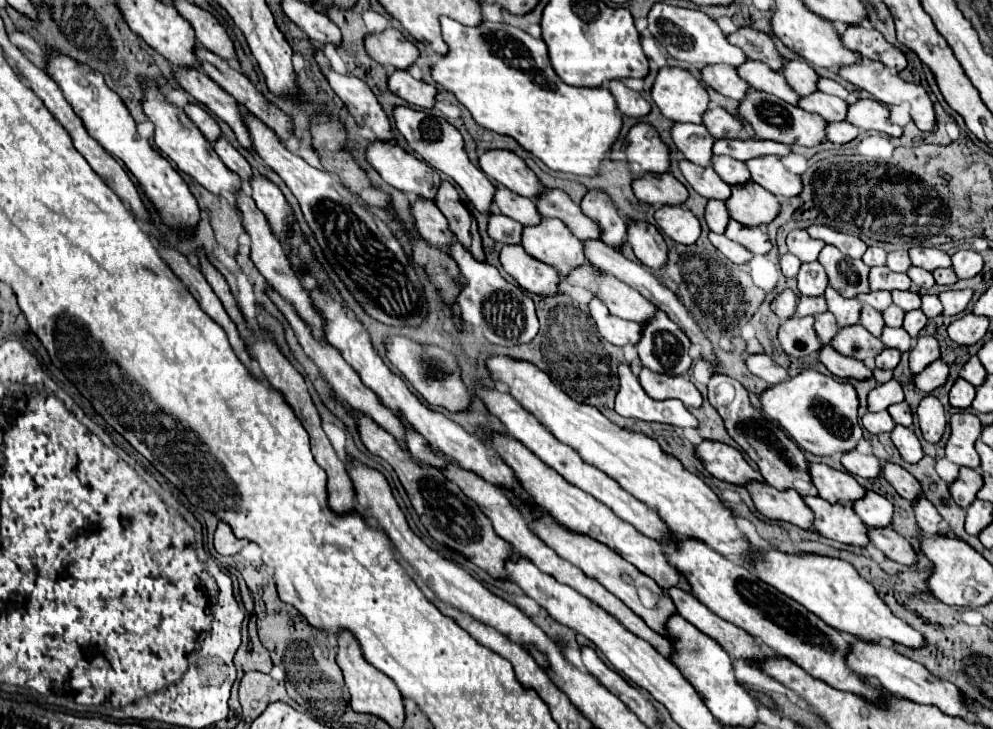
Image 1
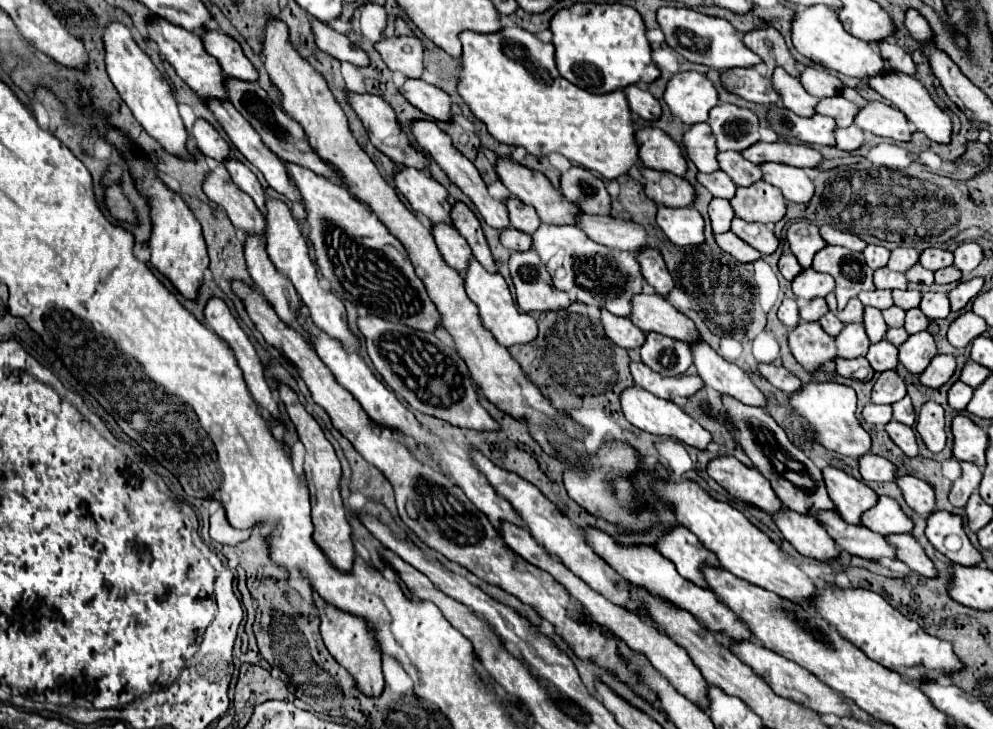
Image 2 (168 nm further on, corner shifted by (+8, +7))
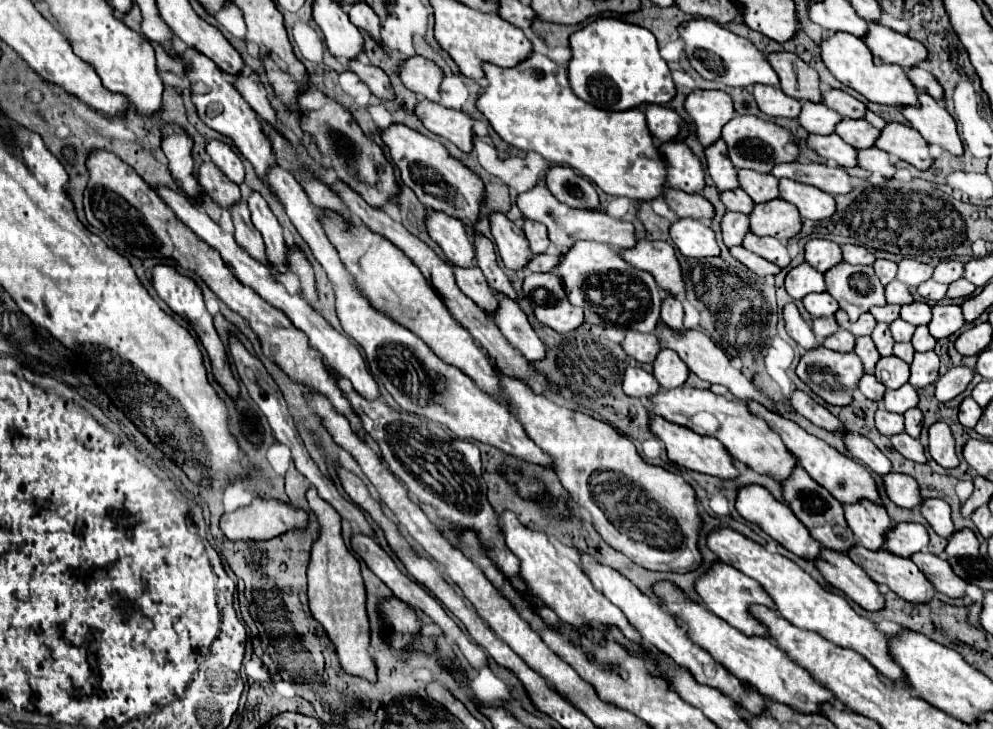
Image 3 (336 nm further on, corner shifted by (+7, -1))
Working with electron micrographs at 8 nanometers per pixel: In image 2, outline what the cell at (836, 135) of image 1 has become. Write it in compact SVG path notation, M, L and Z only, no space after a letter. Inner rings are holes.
M852 124L848 128L836 128L834 140L836 140L836 148L850 152L850 150L856 150L858 146L862 146L866 142L866 136L858 126Z

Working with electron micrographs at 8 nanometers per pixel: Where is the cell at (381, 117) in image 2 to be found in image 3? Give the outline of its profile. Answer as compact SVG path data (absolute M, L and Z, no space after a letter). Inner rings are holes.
M393 124L391 128L383 130L381 136L401 172L401 180L417 194L419 202L427 210L443 212L451 218L461 220L463 224L475 224L479 220L479 212L485 202L485 186L481 178L463 162L453 158L439 140L431 140L401 124Z

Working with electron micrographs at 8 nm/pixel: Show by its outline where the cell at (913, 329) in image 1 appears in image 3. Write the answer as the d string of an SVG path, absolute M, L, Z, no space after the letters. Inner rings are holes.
M919 326L919 328L915 330L915 336L913 336L911 344L913 344L913 348L915 348L917 352L929 352L929 350L935 348L937 340L929 334L927 326Z

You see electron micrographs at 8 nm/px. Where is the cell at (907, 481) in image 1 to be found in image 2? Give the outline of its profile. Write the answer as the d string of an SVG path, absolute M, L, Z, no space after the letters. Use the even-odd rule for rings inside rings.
M904 474L904 476L896 476L896 484L902 490L906 504L920 516L928 516L932 510L936 510L934 490L932 486L928 486L928 482L918 480L916 476Z

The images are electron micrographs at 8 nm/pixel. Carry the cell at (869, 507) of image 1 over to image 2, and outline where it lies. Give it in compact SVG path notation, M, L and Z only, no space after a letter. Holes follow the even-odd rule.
M880 496L876 506L872 506L870 510L866 510L862 514L862 524L882 536L904 534L904 532L908 534L908 532L912 532L912 526L914 526L912 520L908 516L904 516L898 502L888 496Z

